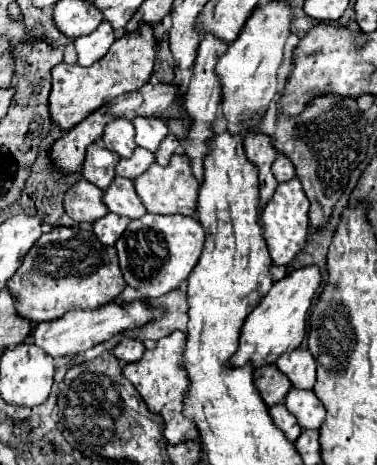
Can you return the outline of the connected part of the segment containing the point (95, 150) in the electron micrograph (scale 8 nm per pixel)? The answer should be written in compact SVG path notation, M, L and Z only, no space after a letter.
M104 146L86 148L86 160L82 164L82 178L96 184L100 190L106 190L110 186L110 180L114 178L114 164L120 156L110 152Z

